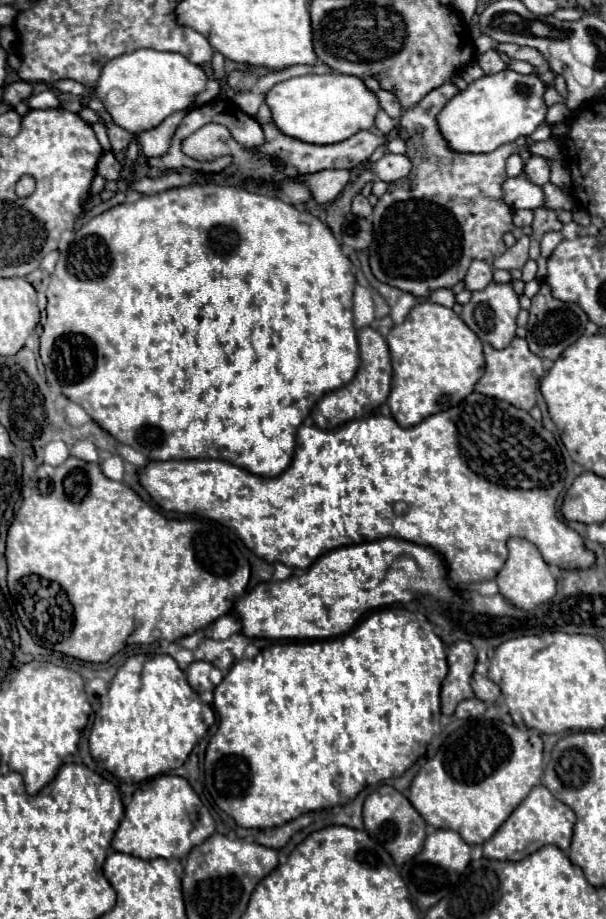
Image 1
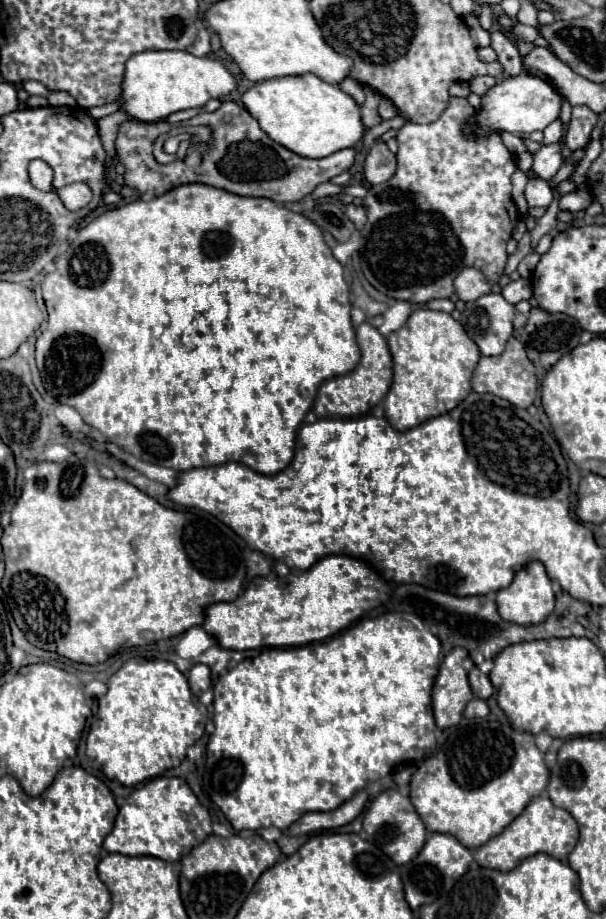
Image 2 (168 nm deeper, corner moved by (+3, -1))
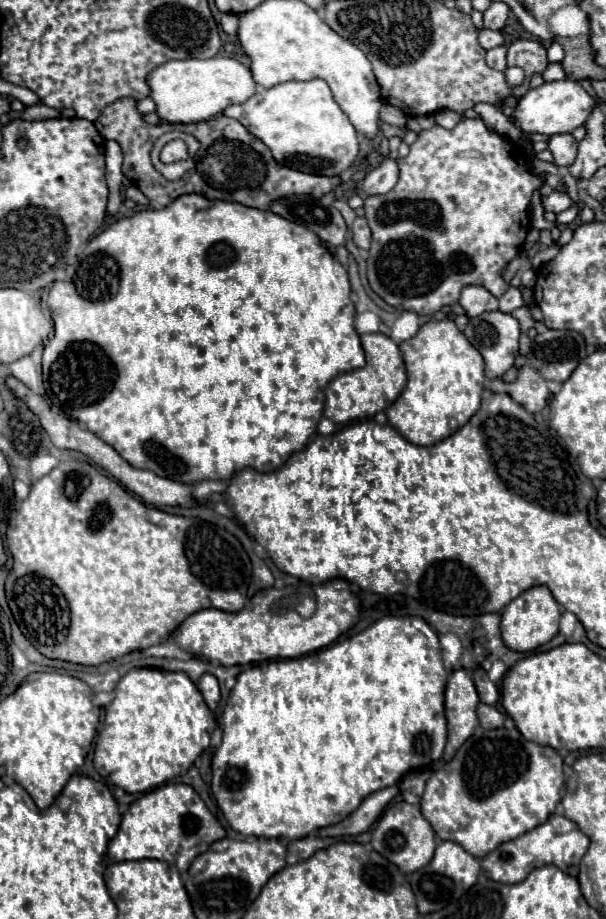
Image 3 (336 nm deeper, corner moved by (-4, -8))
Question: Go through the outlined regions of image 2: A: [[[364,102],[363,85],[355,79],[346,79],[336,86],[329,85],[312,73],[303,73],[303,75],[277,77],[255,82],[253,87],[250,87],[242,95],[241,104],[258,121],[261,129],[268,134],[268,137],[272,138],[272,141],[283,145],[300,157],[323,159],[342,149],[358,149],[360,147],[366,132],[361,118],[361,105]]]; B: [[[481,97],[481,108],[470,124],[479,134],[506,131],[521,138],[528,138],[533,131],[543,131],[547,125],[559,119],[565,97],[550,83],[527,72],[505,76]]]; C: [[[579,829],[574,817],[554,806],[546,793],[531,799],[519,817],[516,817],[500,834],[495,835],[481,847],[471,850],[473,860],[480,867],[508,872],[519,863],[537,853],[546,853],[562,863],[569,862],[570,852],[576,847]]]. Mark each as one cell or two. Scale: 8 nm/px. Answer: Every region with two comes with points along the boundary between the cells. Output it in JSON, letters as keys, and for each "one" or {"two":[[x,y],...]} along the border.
{"A":{"two":[[338,86],[349,96],[360,106]]},"B":"one","C":"one"}

